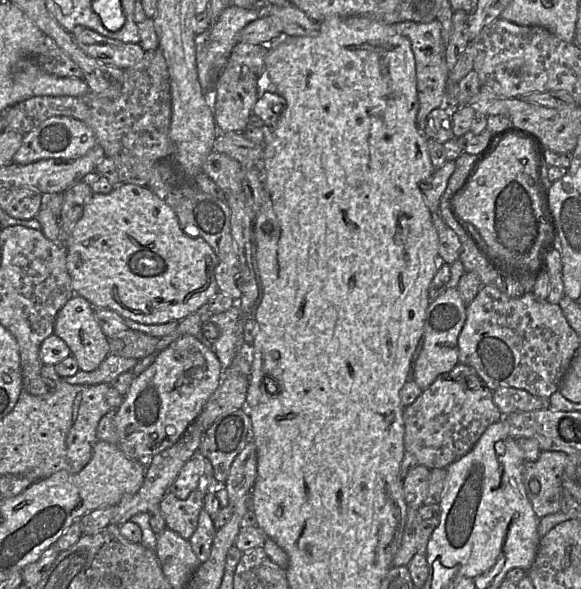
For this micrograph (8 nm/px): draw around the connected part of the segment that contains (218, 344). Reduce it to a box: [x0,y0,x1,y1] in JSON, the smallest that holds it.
[209,300,240,368]

